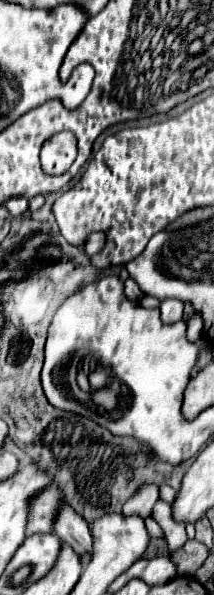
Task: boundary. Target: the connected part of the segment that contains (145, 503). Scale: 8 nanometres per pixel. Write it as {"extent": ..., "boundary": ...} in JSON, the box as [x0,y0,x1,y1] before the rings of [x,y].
{"extent":[124,485,160,517],"boundary":[[[146,485],[136,495],[126,501],[124,515],[140,515],[140,517],[152,517],[152,509],[160,497],[160,491],[156,485]]]}

